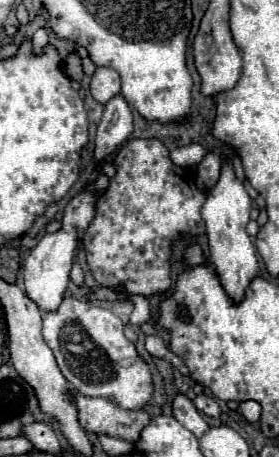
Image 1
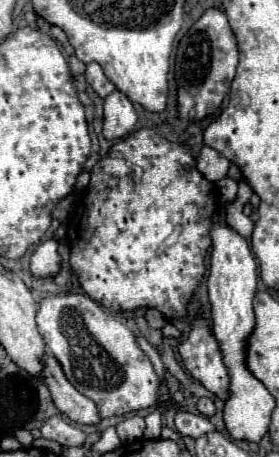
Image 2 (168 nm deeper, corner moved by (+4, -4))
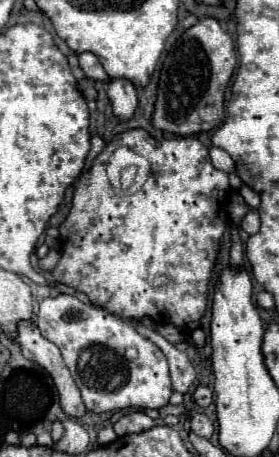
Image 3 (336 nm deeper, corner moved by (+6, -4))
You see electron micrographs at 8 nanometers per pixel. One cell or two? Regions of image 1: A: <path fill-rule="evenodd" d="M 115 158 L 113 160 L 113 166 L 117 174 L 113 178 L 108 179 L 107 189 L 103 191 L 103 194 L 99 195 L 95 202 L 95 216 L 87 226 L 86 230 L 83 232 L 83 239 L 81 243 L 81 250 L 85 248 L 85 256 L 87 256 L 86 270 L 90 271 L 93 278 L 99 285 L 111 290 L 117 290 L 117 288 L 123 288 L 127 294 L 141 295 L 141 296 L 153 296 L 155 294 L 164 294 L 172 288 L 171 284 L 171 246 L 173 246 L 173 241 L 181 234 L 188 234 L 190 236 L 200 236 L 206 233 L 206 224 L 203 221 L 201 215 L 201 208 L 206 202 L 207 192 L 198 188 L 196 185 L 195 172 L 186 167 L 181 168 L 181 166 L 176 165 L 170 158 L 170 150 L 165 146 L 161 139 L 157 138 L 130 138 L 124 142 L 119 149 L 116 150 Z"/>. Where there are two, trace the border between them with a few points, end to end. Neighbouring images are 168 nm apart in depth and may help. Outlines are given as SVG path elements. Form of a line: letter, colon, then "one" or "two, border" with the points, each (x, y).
A: one

